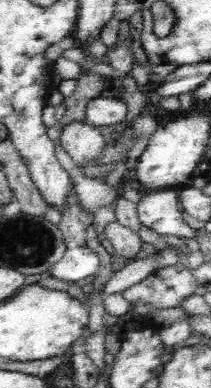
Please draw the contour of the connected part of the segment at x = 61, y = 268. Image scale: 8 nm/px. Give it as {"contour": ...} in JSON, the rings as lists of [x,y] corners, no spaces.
{"contour":[[[72,245],[65,251],[62,260],[52,265],[48,271],[51,277],[62,279],[70,284],[88,281],[99,270],[99,255],[87,245]]]}

